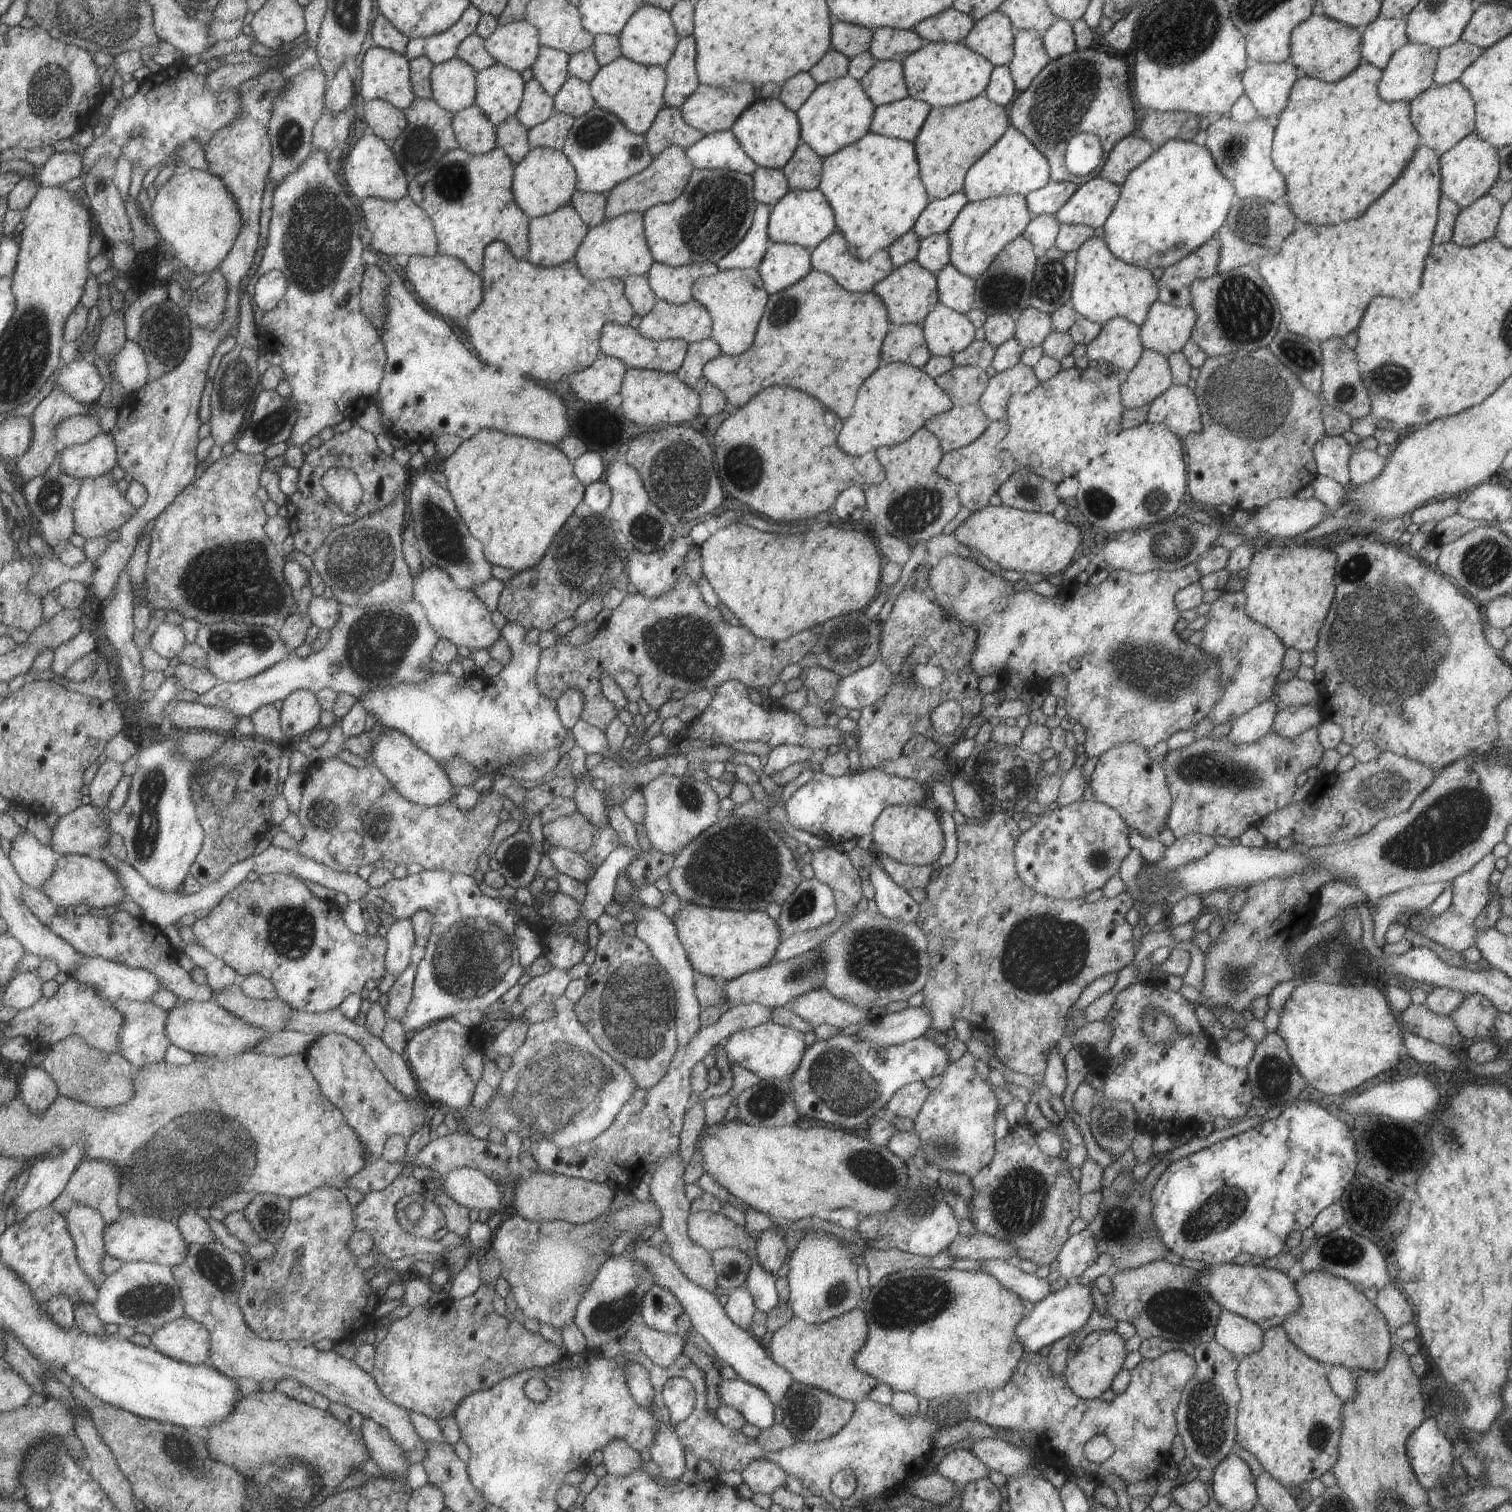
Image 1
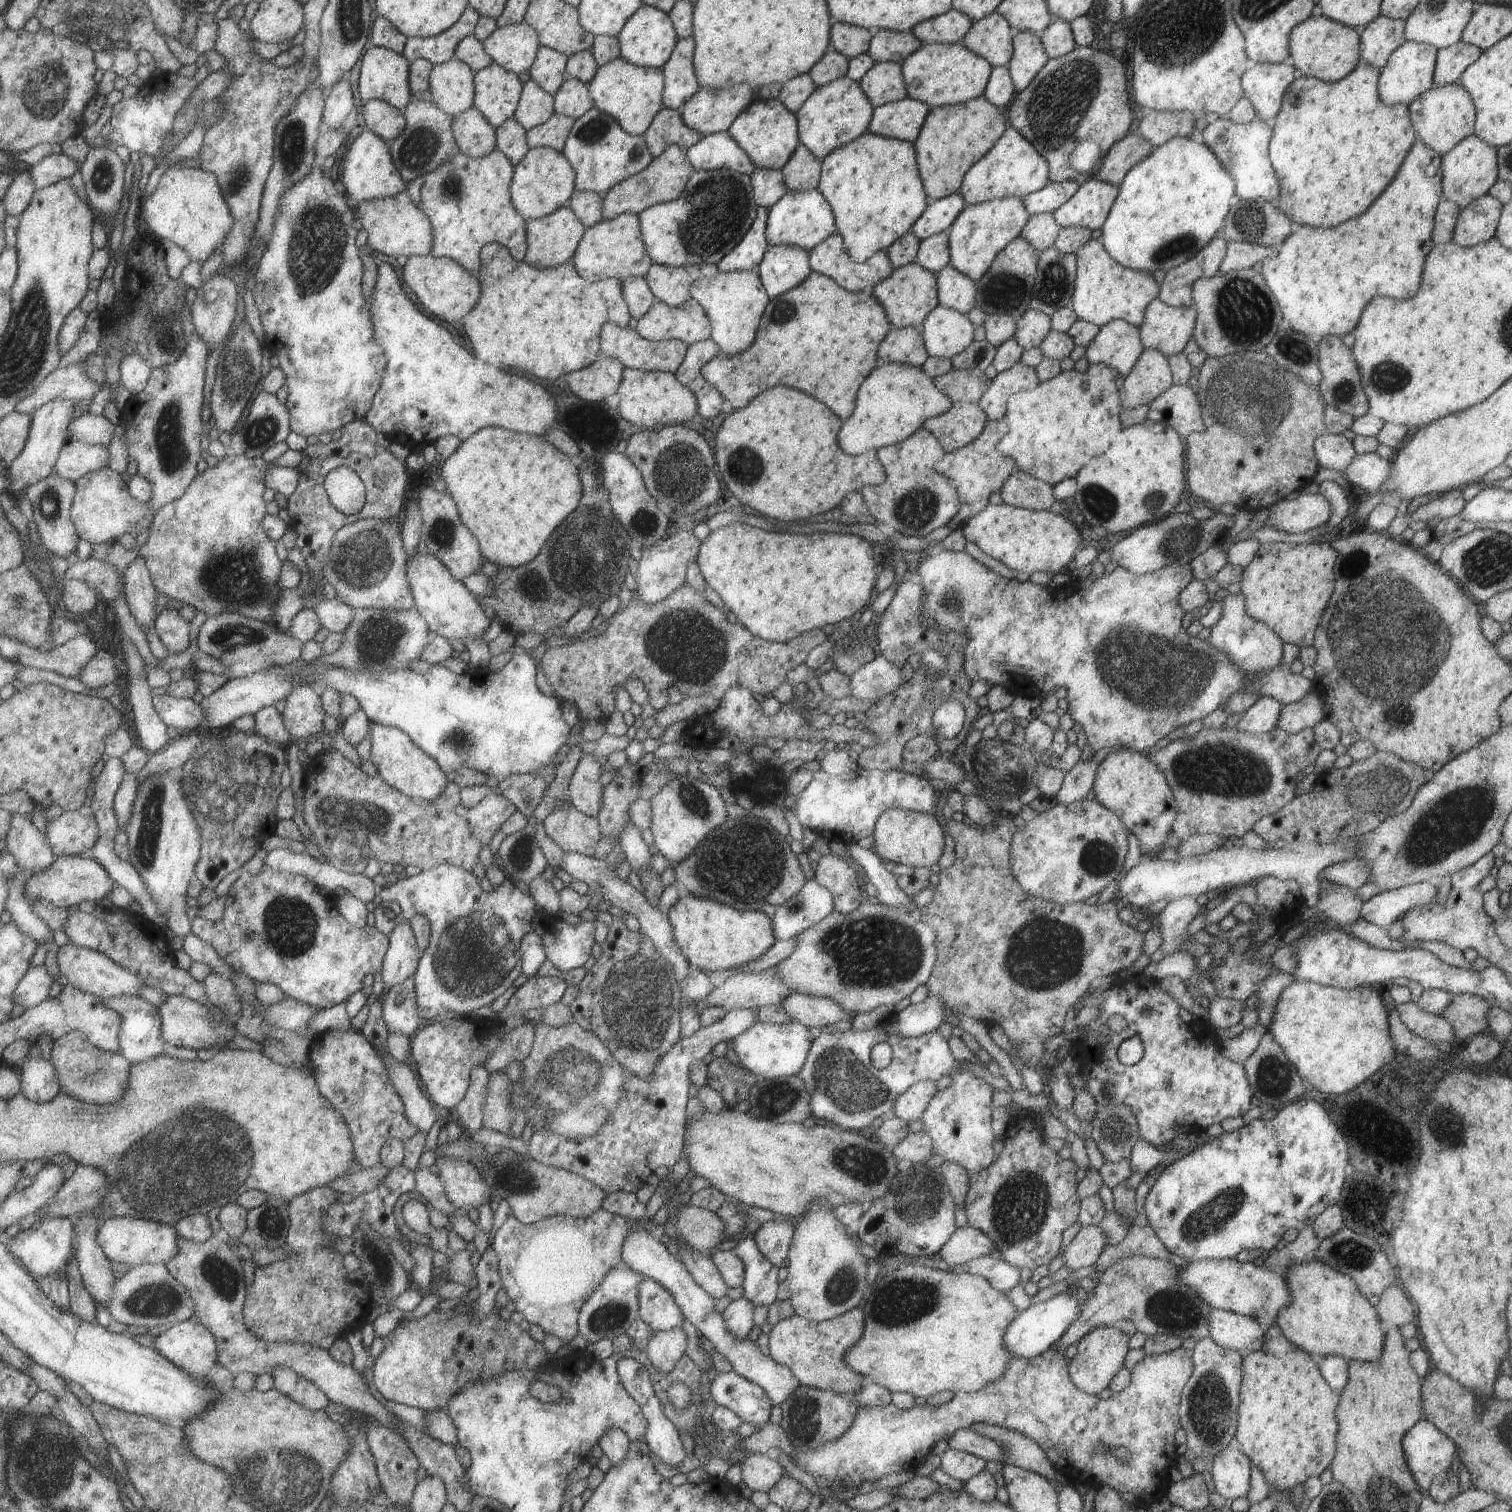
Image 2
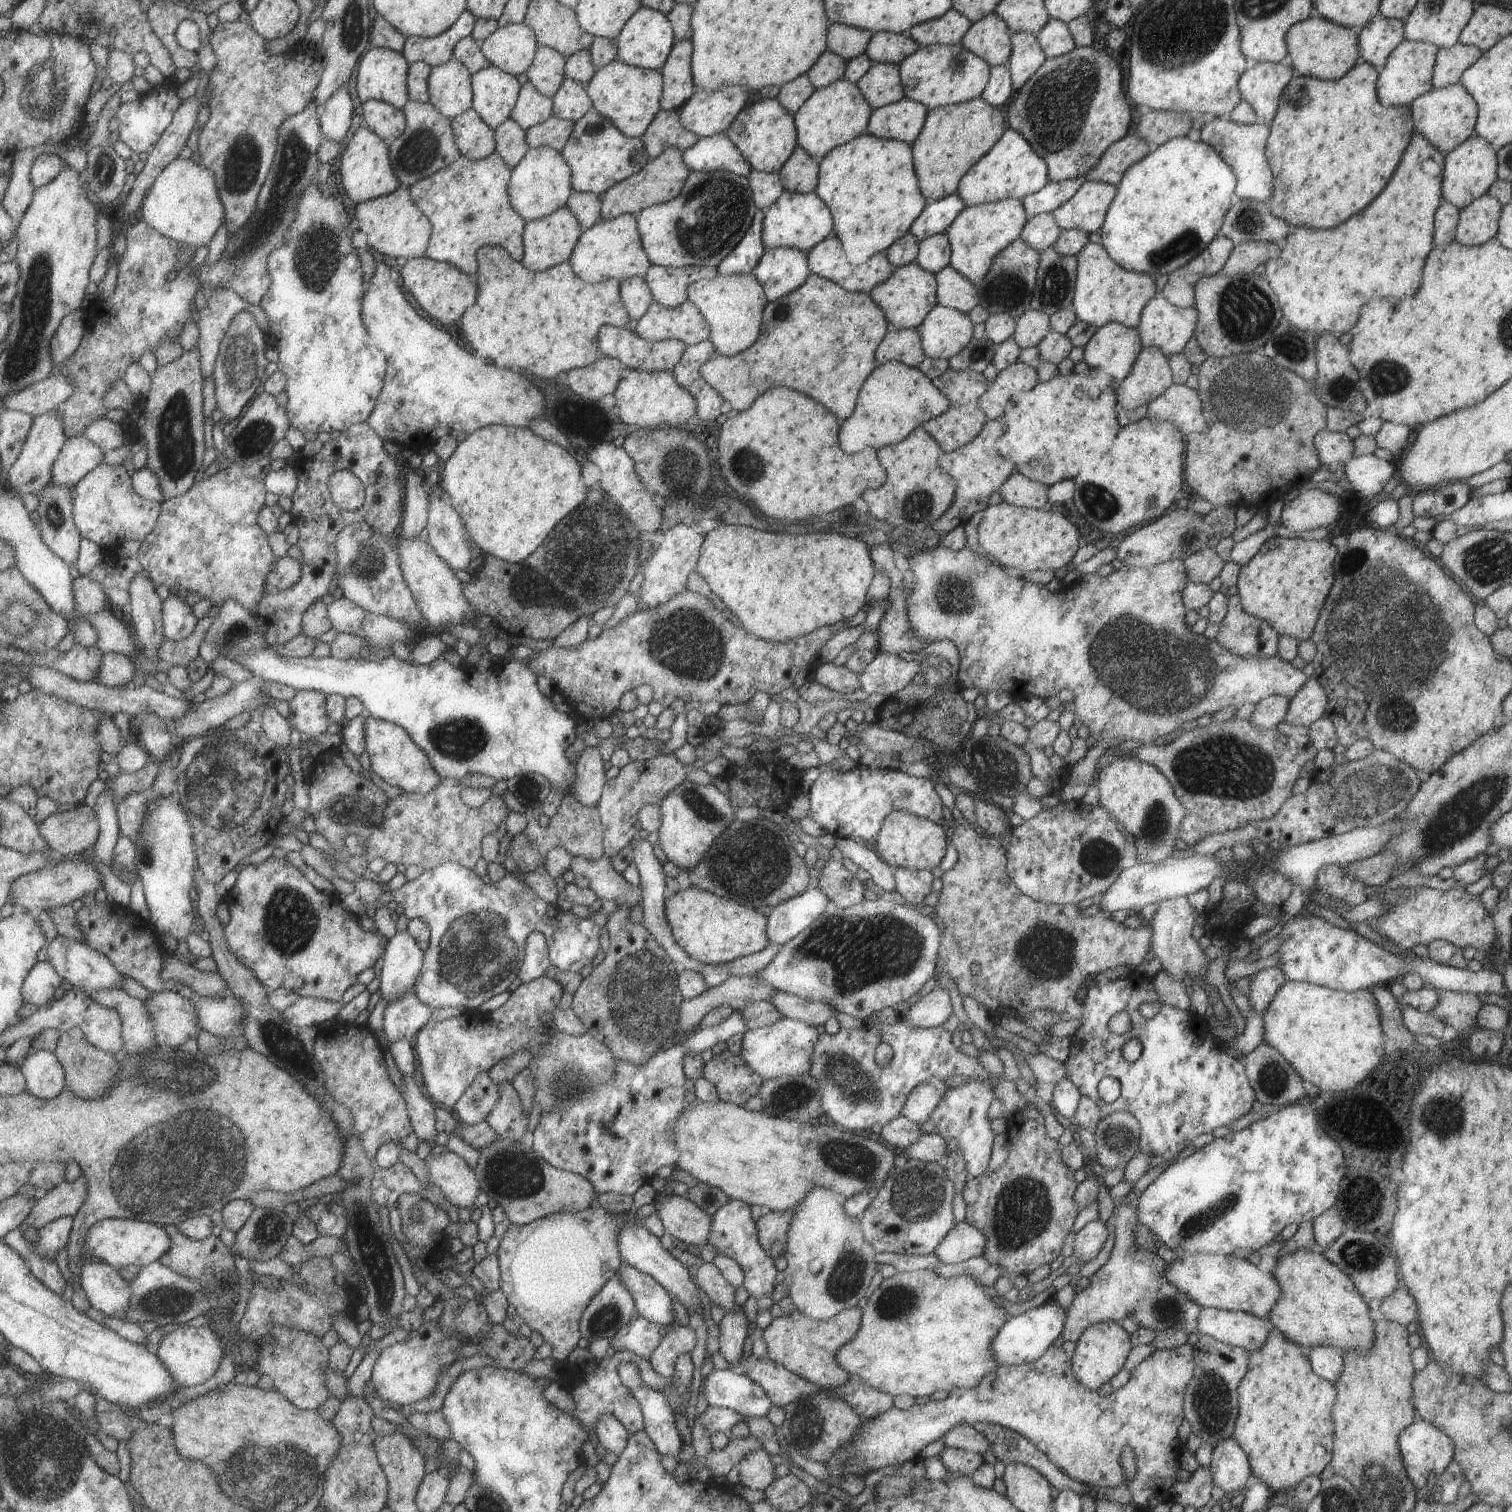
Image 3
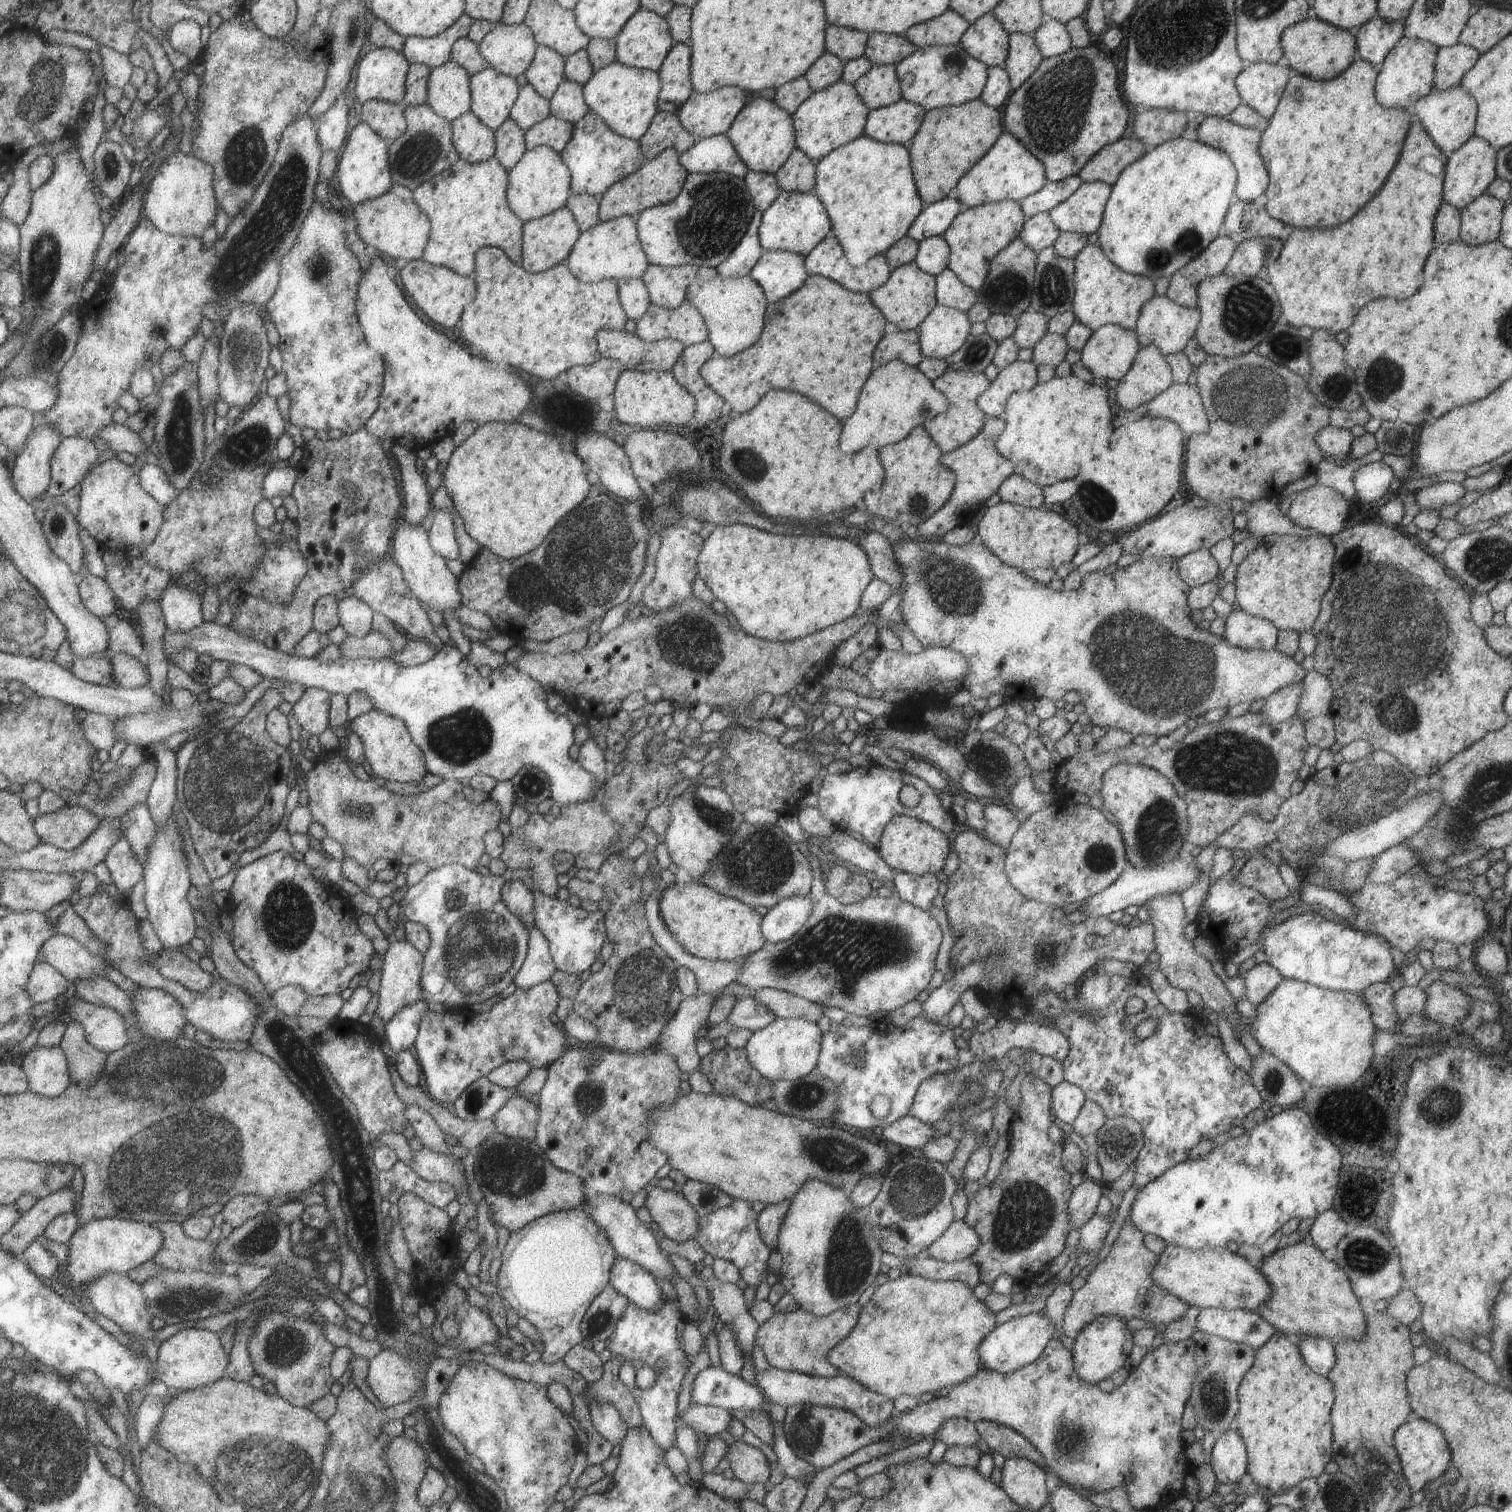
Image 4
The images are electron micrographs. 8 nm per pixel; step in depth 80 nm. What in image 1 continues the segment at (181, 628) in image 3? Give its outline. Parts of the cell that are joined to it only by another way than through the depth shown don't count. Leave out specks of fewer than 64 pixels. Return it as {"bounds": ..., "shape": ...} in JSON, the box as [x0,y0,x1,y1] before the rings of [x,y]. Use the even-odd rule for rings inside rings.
{"bounds":[147,619,185,660],"shape":[[[163,619],[163,621],[158,621],[158,625],[151,634],[150,642],[147,645],[153,652],[169,660],[169,658],[179,654],[185,643],[180,625],[173,625]]]}

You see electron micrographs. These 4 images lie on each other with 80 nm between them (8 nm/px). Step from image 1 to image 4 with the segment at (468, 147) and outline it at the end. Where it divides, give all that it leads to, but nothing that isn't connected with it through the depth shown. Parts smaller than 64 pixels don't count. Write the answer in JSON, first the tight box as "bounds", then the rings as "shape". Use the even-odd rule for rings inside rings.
{"bounds":[451,110,494,163],"shape":[[[470,110],[451,121],[452,143],[459,159],[478,163],[494,156],[494,132]]]}

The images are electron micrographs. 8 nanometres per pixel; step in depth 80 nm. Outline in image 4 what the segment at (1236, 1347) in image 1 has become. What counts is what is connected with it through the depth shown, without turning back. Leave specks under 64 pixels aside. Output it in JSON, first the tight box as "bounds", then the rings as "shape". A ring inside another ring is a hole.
{"bounds":[1196,1309,1282,1349],"shape":[[[1200,1309],[1196,1330],[1258,1349],[1271,1335],[1282,1334],[1259,1313],[1243,1309]]]}

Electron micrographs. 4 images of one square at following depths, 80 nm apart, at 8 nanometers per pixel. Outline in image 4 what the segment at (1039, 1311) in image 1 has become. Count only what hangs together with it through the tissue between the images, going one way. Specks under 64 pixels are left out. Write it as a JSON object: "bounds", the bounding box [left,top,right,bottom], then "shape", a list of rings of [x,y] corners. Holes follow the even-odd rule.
{"bounds":[976,1312,1055,1373],"shape":[[[1045,1312],[1032,1313],[1024,1317],[1015,1317],[1002,1324],[995,1325],[980,1341],[976,1348],[981,1369],[998,1373],[1010,1373],[1039,1356],[1048,1340],[1055,1337],[1053,1326],[1045,1317]]]}

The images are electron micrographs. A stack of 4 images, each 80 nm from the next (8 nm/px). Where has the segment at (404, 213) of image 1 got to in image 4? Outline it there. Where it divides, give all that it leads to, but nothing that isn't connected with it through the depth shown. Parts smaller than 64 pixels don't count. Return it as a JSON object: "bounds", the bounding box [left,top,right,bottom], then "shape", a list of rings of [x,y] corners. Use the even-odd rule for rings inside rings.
{"bounds":[353,185,430,261],"shape":[[[393,185],[387,192],[374,199],[354,204],[353,216],[357,225],[354,231],[369,246],[391,258],[405,258],[410,261],[421,259],[430,233],[430,222],[427,215],[415,204],[412,191],[408,188]]]}

